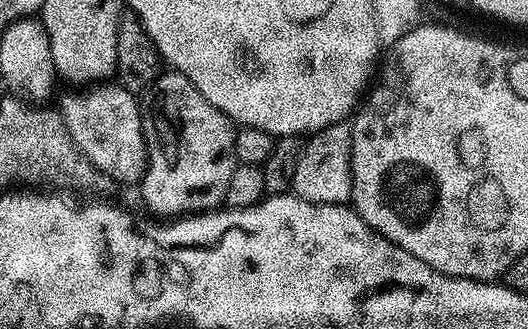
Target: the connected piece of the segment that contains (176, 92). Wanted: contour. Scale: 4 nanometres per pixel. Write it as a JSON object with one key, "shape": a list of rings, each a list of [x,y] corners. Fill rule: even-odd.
{"shape":[[[165,71],[157,76],[145,90],[139,104],[141,106],[141,134],[145,140],[145,174],[139,182],[139,190],[141,189],[141,197],[145,200],[146,207],[153,213],[163,213],[166,216],[164,218],[167,219],[174,218],[176,215],[192,215],[216,210],[224,202],[227,195],[227,183],[231,183],[231,175],[239,164],[235,155],[234,122],[230,121],[227,115],[223,115],[223,111],[219,111],[219,107],[207,103],[207,99],[203,99],[201,92],[183,74],[176,71]]]}

